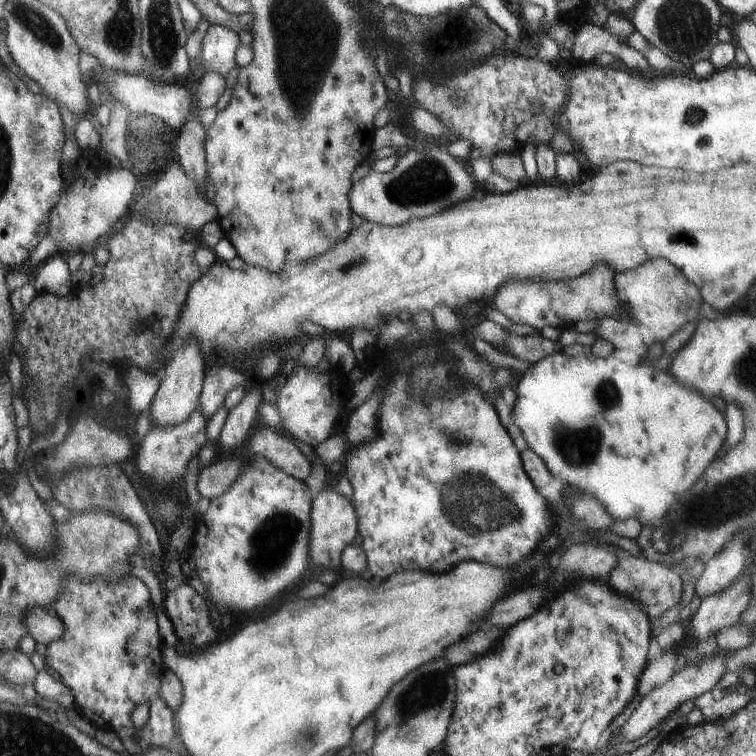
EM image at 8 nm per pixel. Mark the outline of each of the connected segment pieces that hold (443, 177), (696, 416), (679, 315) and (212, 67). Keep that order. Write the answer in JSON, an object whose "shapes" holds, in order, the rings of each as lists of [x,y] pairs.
{"shapes":[[[[430,145],[423,152],[401,151],[392,170],[387,173],[372,170],[354,182],[349,190],[349,205],[352,212],[363,219],[395,227],[438,214],[442,209],[469,199],[475,182],[468,161],[454,158],[444,146]]],[[[556,351],[546,355],[546,358],[538,362],[531,363],[524,375],[518,377],[516,385],[513,387],[516,392],[515,407],[511,415],[511,421],[520,429],[528,449],[535,452],[546,465],[550,474],[556,479],[564,480],[570,487],[580,492],[591,494],[597,501],[600,501],[606,510],[615,520],[626,520],[637,518],[644,525],[655,525],[658,521],[662,522],[668,507],[685,491],[688,490],[700,475],[704,468],[716,458],[724,438],[726,438],[726,422],[720,416],[720,412],[704,398],[700,398],[696,392],[684,390],[676,380],[672,380],[666,372],[650,368],[650,366],[630,366],[620,362],[618,358],[608,355],[608,358],[596,358],[594,356],[569,357],[564,352]]],[[[667,260],[646,261],[628,272],[616,273],[614,284],[624,316],[604,315],[597,320],[593,334],[596,340],[606,340],[616,350],[634,350],[643,358],[654,342],[664,342],[688,322],[702,320],[700,306],[704,300],[700,291]]],[[[210,25],[201,42],[202,66],[208,73],[218,73],[223,77],[236,68],[236,49],[240,38],[233,30],[220,25]]]]}

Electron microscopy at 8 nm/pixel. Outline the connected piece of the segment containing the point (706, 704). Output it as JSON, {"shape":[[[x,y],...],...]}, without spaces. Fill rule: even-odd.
{"shape":[[[754,686],[742,694],[731,689],[718,701],[710,692],[704,693],[697,698],[694,708],[698,707],[702,710],[706,722],[725,723],[751,701],[750,692],[753,688]]]}

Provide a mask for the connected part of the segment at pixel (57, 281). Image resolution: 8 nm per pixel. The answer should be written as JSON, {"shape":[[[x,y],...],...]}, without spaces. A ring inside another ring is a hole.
{"shape":[[[57,252],[38,265],[36,276],[32,281],[38,293],[50,293],[65,298],[69,292],[74,292],[70,284],[67,258],[64,254]]]}

